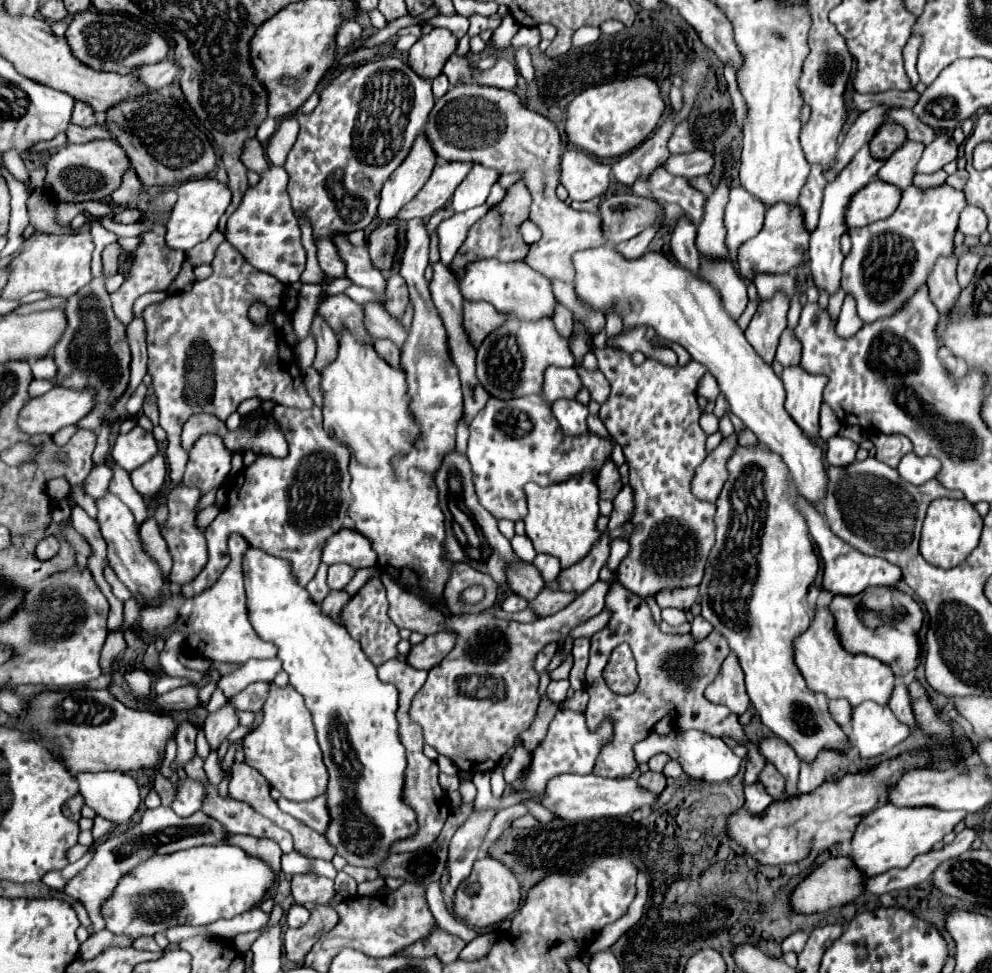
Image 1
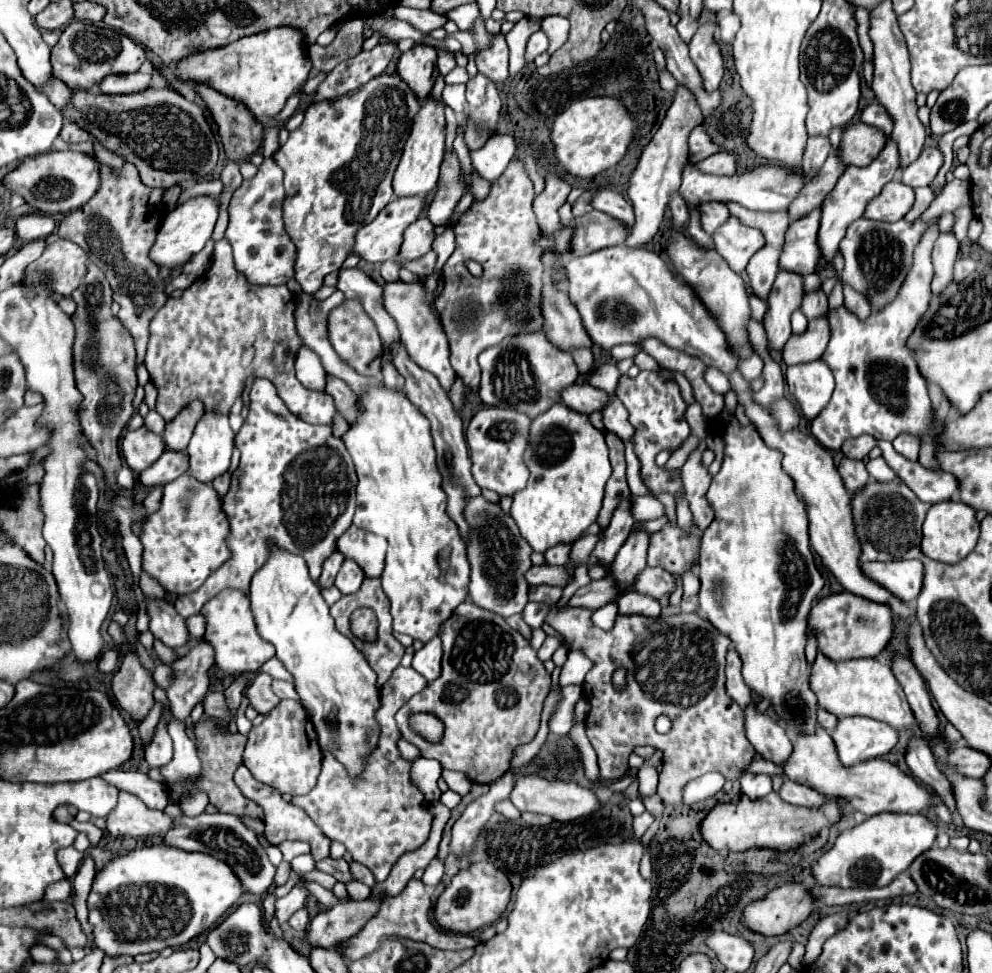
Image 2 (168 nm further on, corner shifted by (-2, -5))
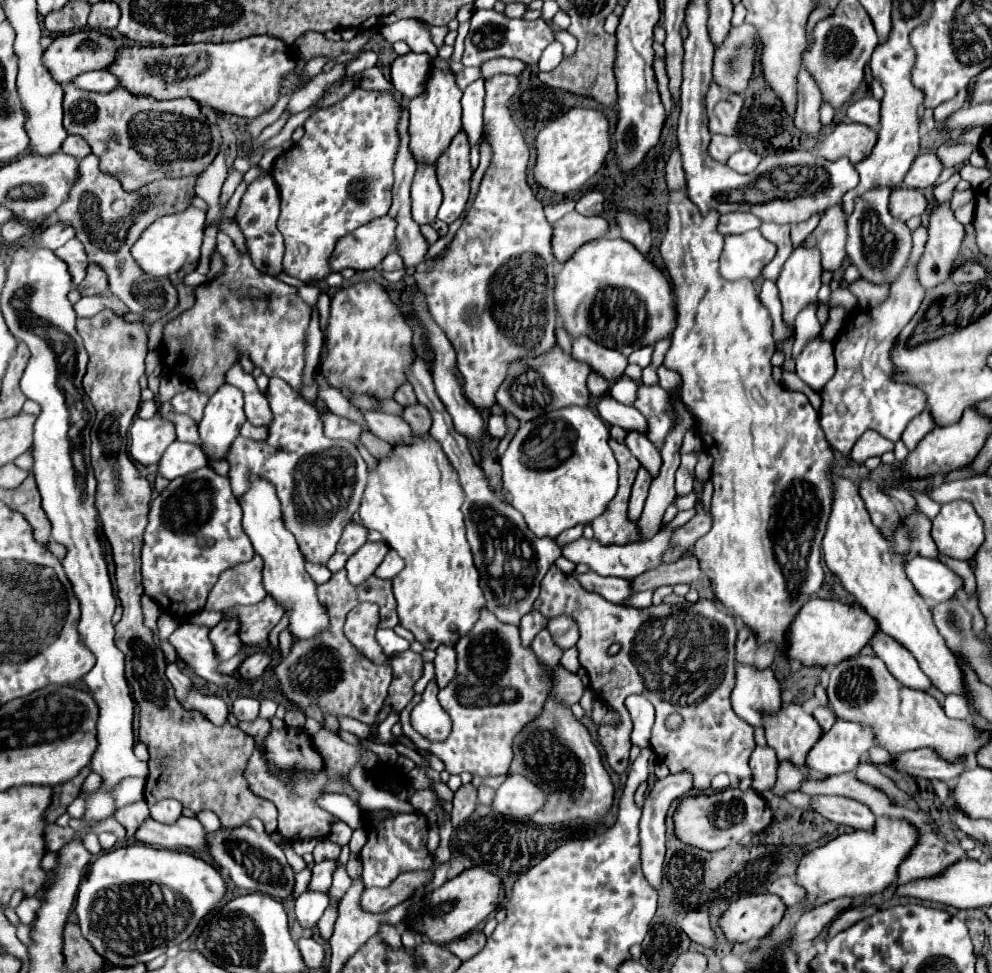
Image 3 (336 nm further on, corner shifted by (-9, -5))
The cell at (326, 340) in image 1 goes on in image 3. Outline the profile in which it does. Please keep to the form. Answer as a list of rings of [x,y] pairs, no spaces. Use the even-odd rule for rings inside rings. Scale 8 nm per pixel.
[[[366,411],[364,413],[366,425],[370,427],[370,431],[388,441],[390,445],[412,445],[414,437],[412,437],[412,429],[410,425],[396,415],[388,415],[388,413],[376,413],[376,411]]]

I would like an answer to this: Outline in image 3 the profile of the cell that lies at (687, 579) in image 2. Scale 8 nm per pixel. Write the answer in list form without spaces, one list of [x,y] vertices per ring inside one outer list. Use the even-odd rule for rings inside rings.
[[[684,453],[680,467],[676,471],[676,493],[680,497],[688,495],[694,489],[694,465],[698,461],[698,453]]]

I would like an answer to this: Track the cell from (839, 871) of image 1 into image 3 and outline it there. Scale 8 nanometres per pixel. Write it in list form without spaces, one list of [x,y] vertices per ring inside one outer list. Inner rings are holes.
[[[746,895],[730,903],[730,907],[720,915],[718,925],[728,943],[756,941],[762,939],[772,925],[780,923],[784,909],[784,903],[776,895]]]

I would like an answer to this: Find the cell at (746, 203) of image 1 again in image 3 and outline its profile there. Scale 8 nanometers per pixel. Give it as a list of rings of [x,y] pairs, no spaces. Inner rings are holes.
[[[760,231],[742,235],[726,235],[726,245],[720,255],[720,273],[726,279],[758,279],[764,265],[772,261],[776,245],[766,241]]]

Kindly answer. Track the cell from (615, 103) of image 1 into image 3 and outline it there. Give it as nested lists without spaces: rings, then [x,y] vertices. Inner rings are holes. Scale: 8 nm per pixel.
[[[570,109],[562,117],[550,121],[536,135],[536,163],[532,169],[536,185],[552,193],[578,191],[602,167],[608,155],[608,145],[608,119],[602,111]]]

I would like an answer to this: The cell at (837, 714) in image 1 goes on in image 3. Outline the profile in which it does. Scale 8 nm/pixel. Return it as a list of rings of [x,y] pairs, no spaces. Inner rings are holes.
[[[816,707],[812,715],[814,715],[814,719],[820,723],[822,731],[828,731],[828,729],[834,725],[834,721],[836,721],[832,709],[828,709],[828,707]]]

